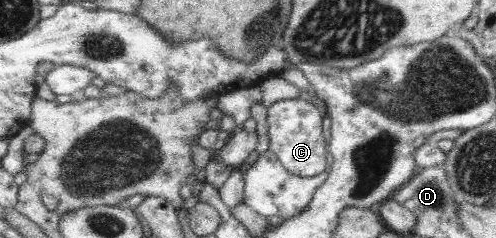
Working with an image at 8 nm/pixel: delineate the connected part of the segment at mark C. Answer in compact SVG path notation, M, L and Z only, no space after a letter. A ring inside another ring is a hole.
M300 97L285 99L268 107L270 150L277 153L279 163L288 173L299 177L315 177L325 172L329 149L325 145L322 123L322 117L317 108Z

